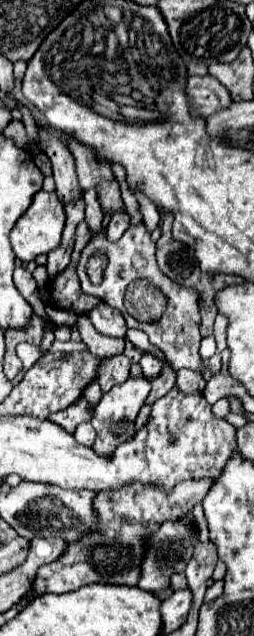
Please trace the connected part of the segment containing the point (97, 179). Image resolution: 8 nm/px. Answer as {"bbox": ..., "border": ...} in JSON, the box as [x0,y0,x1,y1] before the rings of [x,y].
{"bbox":[68,138,124,214],"border":[[[68,138],[70,142],[70,152],[76,160],[76,172],[78,172],[78,182],[82,190],[96,190],[98,200],[102,204],[104,214],[114,214],[118,210],[124,210],[124,202],[120,196],[120,186],[112,178],[108,166],[100,166],[96,162],[96,156],[92,148]]]}

